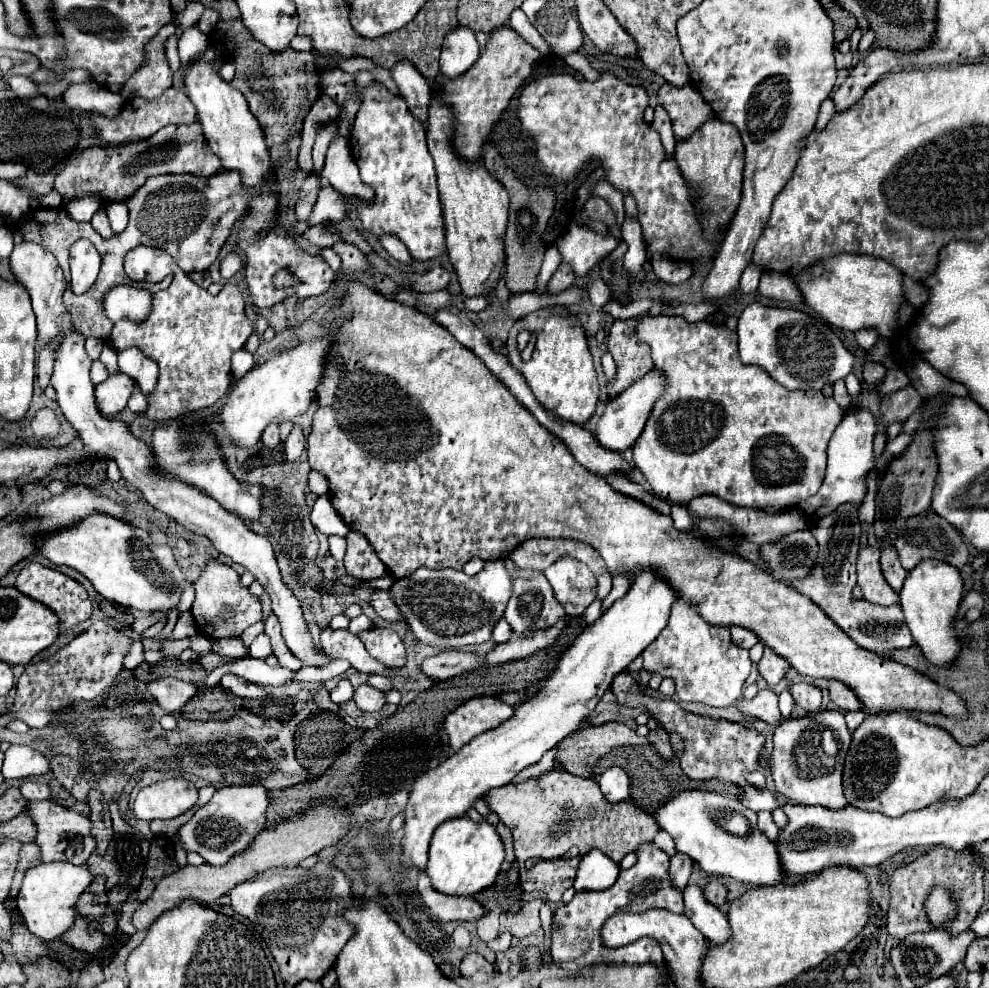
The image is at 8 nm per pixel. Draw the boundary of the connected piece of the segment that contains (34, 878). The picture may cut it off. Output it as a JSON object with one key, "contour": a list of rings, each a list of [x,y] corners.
{"contour":[[[56,861],[56,863],[40,863],[26,871],[22,887],[18,891],[16,903],[24,917],[24,923],[28,931],[44,941],[58,939],[74,921],[76,911],[74,903],[78,895],[90,885],[92,875],[86,869],[86,865],[72,865],[68,861]]]}

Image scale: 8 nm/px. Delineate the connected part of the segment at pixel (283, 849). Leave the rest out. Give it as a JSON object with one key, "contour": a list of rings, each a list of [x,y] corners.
{"contour":[[[318,805],[310,811],[306,811],[304,815],[298,815],[294,819],[286,821],[286,823],[276,825],[274,829],[264,829],[262,833],[256,835],[256,839],[252,841],[252,845],[248,849],[234,855],[232,861],[228,861],[226,865],[216,867],[216,865],[202,863],[198,867],[194,867],[194,865],[180,867],[176,873],[166,875],[158,881],[154,893],[132,915],[132,925],[136,927],[136,931],[144,931],[162,911],[168,911],[168,909],[176,907],[182,899],[192,897],[196,901],[202,901],[202,903],[210,905],[218,897],[226,895],[232,887],[236,887],[236,885],[240,885],[248,879],[254,879],[256,875],[264,873],[266,869],[294,867],[300,861],[304,861],[306,857],[316,855],[324,847],[334,845],[346,833],[348,821],[350,821],[350,817],[342,807],[338,807],[338,805]]]}

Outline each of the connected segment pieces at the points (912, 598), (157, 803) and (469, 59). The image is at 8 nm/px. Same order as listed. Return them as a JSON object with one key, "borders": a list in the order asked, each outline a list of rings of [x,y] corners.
{"borders":[[[[936,559],[920,561],[904,581],[900,591],[900,605],[904,609],[906,625],[914,637],[914,643],[922,649],[928,661],[936,665],[944,665],[944,661],[952,661],[956,657],[956,649],[960,649],[960,641],[956,641],[956,631],[952,629],[952,619],[962,599],[962,577],[954,565]]],[[[186,777],[158,781],[144,787],[134,801],[134,815],[138,819],[174,819],[196,805],[198,791]]],[[[458,25],[446,33],[440,55],[440,71],[446,77],[458,77],[466,73],[480,55],[480,45],[474,31],[468,25]]]]}

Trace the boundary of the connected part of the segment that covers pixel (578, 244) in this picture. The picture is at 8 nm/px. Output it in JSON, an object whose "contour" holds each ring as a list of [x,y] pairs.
{"contour":[[[570,225],[568,233],[556,243],[562,263],[568,263],[576,277],[586,277],[588,271],[598,265],[612,249],[618,247],[618,239],[608,235],[602,237],[584,225]]]}

